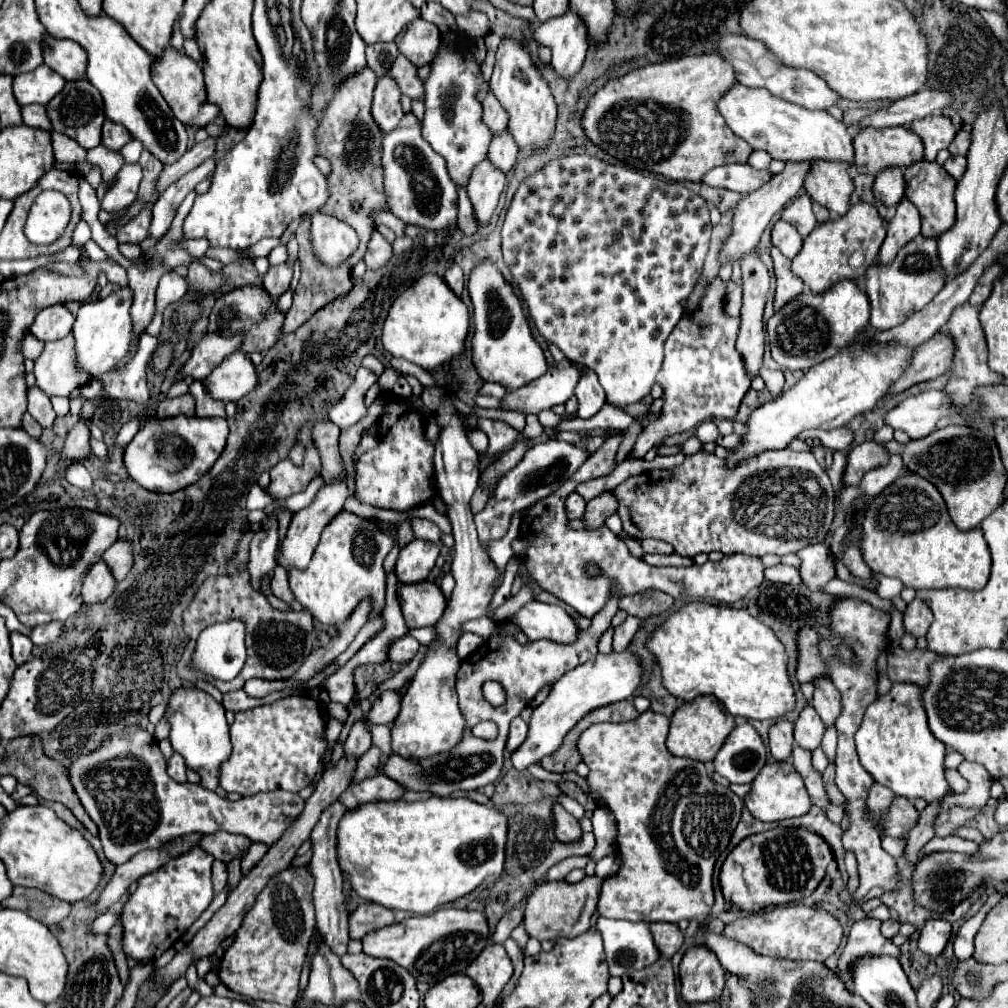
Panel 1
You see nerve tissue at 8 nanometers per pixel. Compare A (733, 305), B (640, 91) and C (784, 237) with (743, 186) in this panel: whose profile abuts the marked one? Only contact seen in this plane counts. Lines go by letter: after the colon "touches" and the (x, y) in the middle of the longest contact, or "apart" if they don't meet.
A: apart
B: touches (720, 165)
C: apart

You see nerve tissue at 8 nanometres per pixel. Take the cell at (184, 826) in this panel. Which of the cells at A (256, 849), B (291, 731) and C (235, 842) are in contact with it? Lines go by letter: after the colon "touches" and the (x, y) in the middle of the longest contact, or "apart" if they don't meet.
A: touches (260, 842)
B: touches (270, 790)
C: touches (229, 832)

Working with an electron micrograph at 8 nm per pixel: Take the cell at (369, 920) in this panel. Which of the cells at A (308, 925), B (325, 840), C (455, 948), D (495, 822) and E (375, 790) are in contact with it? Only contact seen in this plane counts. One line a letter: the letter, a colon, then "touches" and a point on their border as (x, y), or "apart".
A: apart
B: touches (347, 926)
C: touches (377, 928)
D: touches (380, 905)
E: apart

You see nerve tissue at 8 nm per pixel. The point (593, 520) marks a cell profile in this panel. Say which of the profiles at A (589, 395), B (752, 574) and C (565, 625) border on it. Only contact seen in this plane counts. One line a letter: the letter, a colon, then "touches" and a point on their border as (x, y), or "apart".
A: apart
B: touches (594, 528)
C: apart

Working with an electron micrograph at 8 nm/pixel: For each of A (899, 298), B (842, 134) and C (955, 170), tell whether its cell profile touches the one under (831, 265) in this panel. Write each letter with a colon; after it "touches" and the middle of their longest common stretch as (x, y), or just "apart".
A: touches (868, 267)
B: apart
C: apart

